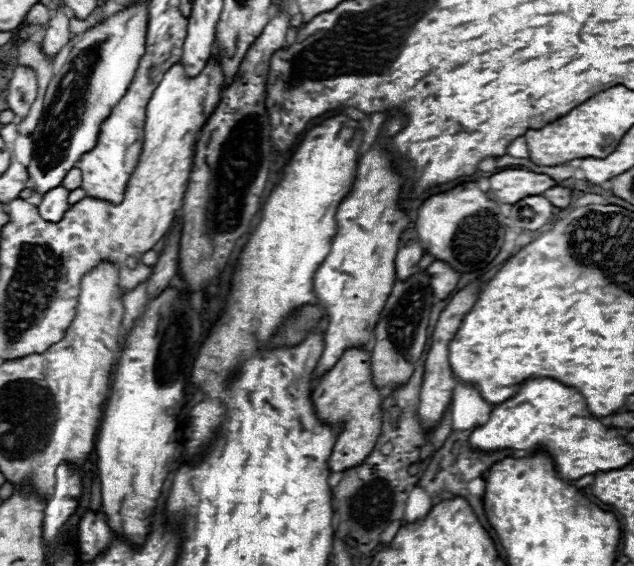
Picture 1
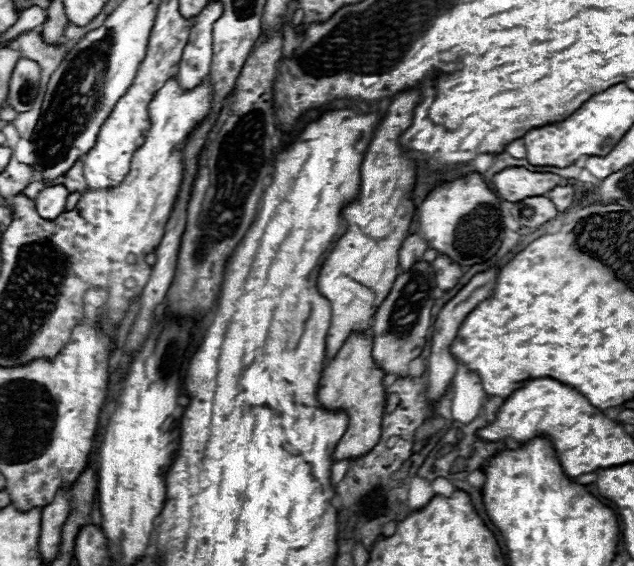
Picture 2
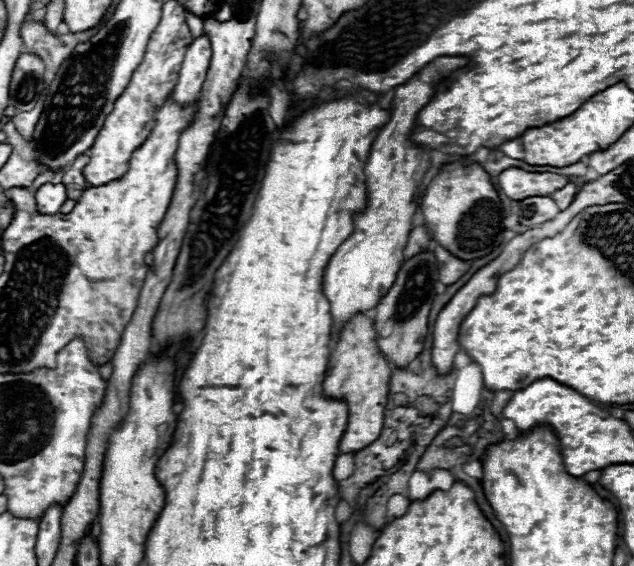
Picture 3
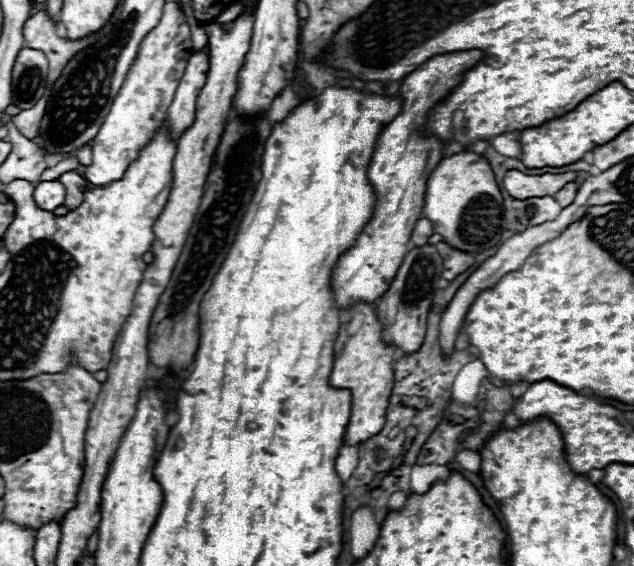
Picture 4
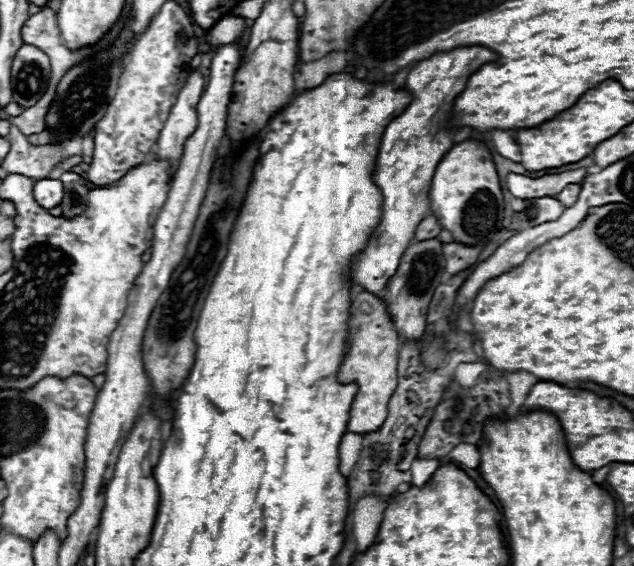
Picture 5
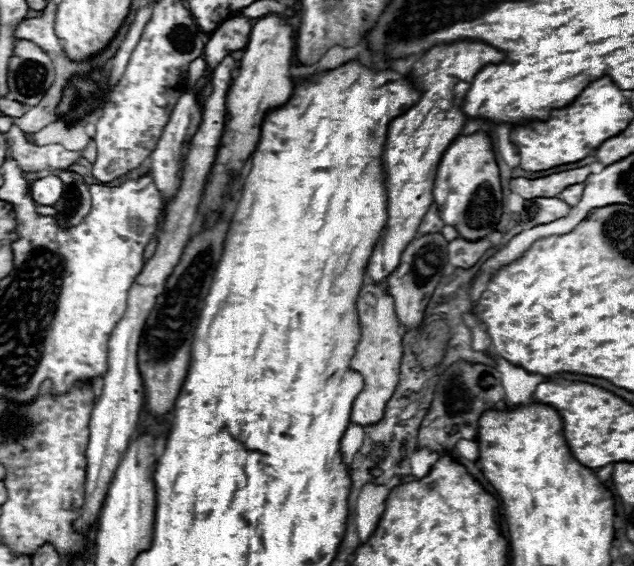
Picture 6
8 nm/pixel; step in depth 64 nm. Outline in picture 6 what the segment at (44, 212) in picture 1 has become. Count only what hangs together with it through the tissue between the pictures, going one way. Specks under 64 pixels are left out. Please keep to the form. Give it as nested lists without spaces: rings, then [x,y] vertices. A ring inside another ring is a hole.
[[[52,174],[32,184],[32,198],[36,200],[36,204],[42,204],[42,206],[54,206],[60,200],[62,192],[64,192],[62,180]]]

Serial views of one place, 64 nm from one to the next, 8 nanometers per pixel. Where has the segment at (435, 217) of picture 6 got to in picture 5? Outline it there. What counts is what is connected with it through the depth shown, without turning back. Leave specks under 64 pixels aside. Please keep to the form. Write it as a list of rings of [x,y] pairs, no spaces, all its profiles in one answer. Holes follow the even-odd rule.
[[[426,216],[418,226],[416,226],[416,234],[414,234],[414,240],[420,242],[420,240],[430,240],[434,236],[438,236],[440,232],[440,224],[436,224],[436,218],[434,216]]]

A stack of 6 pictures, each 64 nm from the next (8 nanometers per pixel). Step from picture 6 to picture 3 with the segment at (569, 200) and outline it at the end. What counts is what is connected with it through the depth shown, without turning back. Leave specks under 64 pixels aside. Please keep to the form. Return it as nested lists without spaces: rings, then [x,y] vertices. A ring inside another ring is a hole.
[[[566,184],[564,188],[560,188],[560,190],[556,190],[556,192],[552,192],[550,194],[550,198],[558,204],[558,208],[560,210],[564,210],[564,208],[568,208],[570,204],[572,204],[572,200],[574,200],[574,196],[576,196],[576,184]]]

